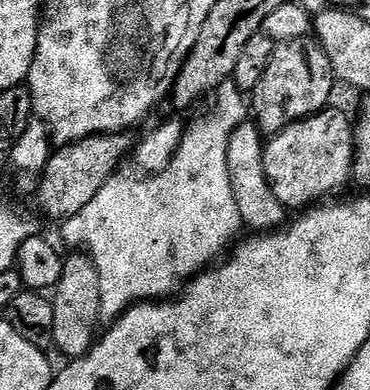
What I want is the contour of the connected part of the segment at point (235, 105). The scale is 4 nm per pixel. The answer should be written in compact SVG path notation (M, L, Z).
M232 81L221 86L218 97L217 107L184 131L168 168L158 174L141 176L138 182L122 176L109 178L99 190L99 196L83 212L66 218L60 227L66 244L73 246L69 248L88 254L99 272L101 316L106 323L116 322L138 302L169 300L180 295L198 274L210 269L238 241L237 233L243 230L243 223L231 186L227 150L233 133L250 117L251 110L246 95Z

